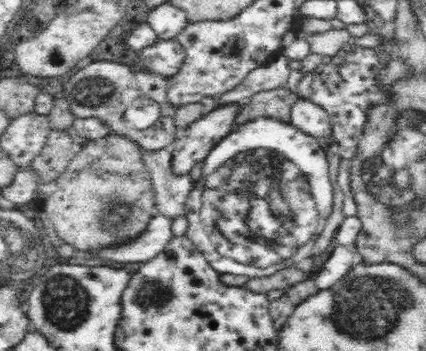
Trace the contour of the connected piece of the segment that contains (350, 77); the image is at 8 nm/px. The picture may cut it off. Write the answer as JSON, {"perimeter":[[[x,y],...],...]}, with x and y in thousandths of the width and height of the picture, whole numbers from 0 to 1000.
{"perimeter":[[[838,125],[817,131],[803,148],[808,179],[800,191],[782,185],[775,174],[763,174],[749,182],[739,202],[709,211],[700,231],[702,276],[742,299],[749,299],[763,319],[768,319],[770,342],[777,362],[779,393],[789,402],[789,430],[810,453],[819,453],[831,442],[840,390],[847,385],[854,353],[854,316],[864,299],[876,293],[894,293],[904,285],[904,265],[894,265],[885,248],[880,219],[892,208],[899,185],[880,157],[876,137],[854,137]]]}

